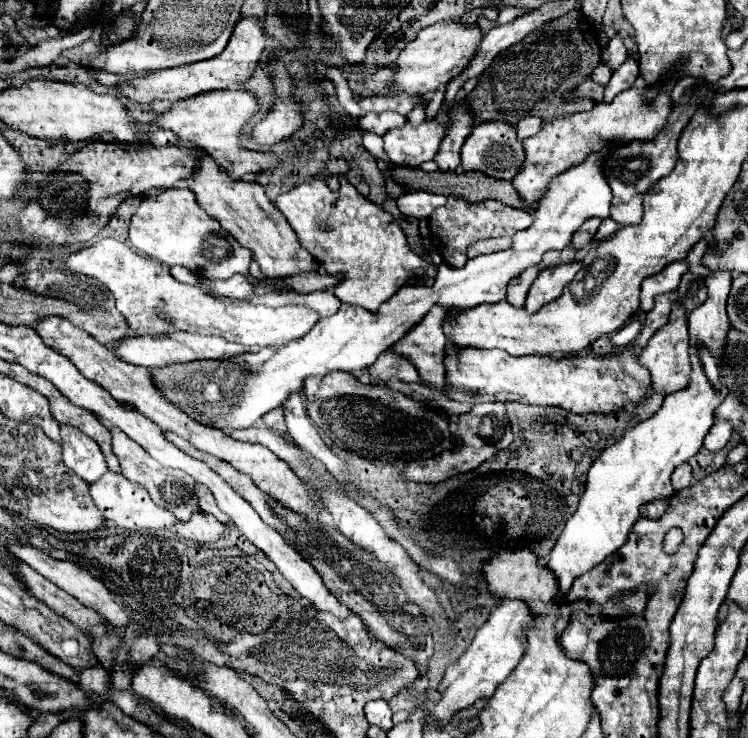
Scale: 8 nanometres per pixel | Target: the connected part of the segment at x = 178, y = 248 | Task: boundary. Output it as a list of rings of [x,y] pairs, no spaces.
[[[170,188],[142,198],[130,222],[130,242],[138,252],[166,266],[184,266],[202,278],[226,280],[234,274],[242,274],[250,282],[258,282],[248,274],[250,250],[242,248],[234,236],[222,230],[218,220],[202,212],[194,192],[188,188]]]

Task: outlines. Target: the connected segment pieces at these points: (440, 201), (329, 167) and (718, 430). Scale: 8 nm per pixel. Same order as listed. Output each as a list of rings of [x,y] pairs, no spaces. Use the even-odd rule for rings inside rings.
[[[406,192],[396,200],[396,204],[404,216],[426,220],[436,208],[446,204],[446,196],[430,194],[430,192]]]
[[[332,158],[326,164],[326,174],[346,174],[348,172],[348,162],[344,158]]]
[[[718,420],[708,432],[708,436],[704,440],[704,448],[708,448],[710,452],[718,452],[726,446],[730,436],[732,436],[732,424],[724,422],[724,420]]]

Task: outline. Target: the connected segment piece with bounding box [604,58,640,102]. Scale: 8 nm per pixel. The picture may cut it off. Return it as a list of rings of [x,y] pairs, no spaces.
[[[628,58],[610,78],[610,82],[604,88],[604,102],[610,102],[618,92],[624,92],[626,88],[632,88],[632,84],[638,78],[638,62],[634,58]]]

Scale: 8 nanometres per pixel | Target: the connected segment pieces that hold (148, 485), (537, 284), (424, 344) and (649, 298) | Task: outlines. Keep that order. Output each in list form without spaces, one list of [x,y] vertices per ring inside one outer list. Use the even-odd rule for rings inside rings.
[[[102,420],[102,424],[106,424],[106,428],[110,428],[112,434],[112,450],[120,460],[120,468],[122,468],[122,476],[128,478],[130,482],[140,484],[142,488],[146,488],[152,496],[152,500],[170,510],[178,520],[188,520],[192,516],[192,512],[198,512],[198,498],[194,496],[194,480],[182,472],[182,470],[172,470],[166,468],[162,464],[158,464],[140,444],[136,444],[132,438],[128,438],[120,428],[114,428],[114,424],[110,424],[108,420]]]
[[[568,262],[552,268],[540,270],[538,278],[532,282],[528,298],[526,298],[526,310],[528,312],[538,312],[546,302],[556,300],[564,286],[576,276],[576,272],[582,268],[582,262]]]
[[[434,306],[420,324],[416,324],[402,340],[398,340],[390,350],[406,356],[416,368],[424,382],[436,386],[440,392],[446,390],[444,378],[444,348],[448,344],[442,332],[442,320],[446,310],[442,306]]]
[[[672,262],[662,272],[646,278],[642,282],[642,294],[640,294],[640,312],[650,312],[654,308],[654,298],[662,292],[672,292],[678,288],[682,274],[688,272],[688,262]]]

